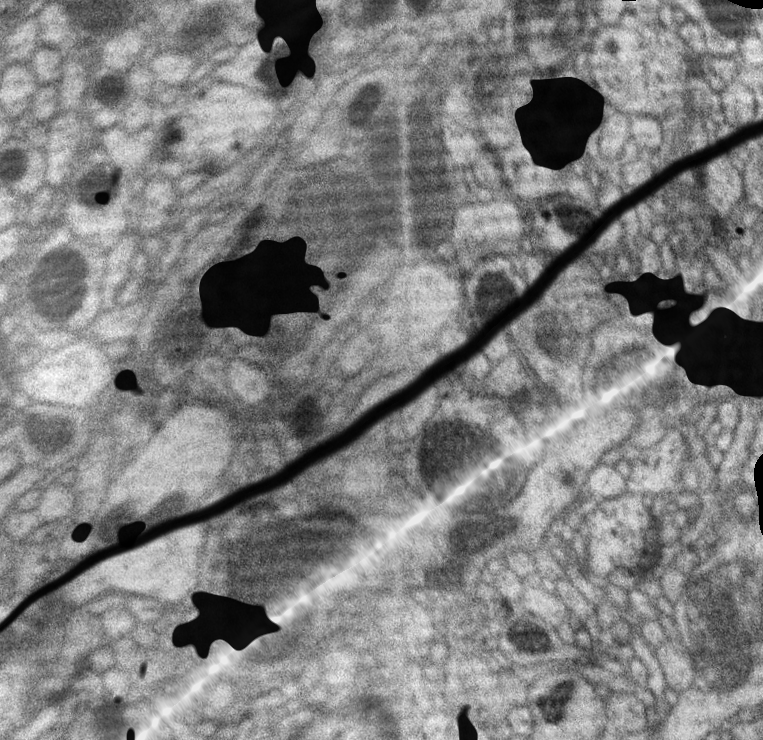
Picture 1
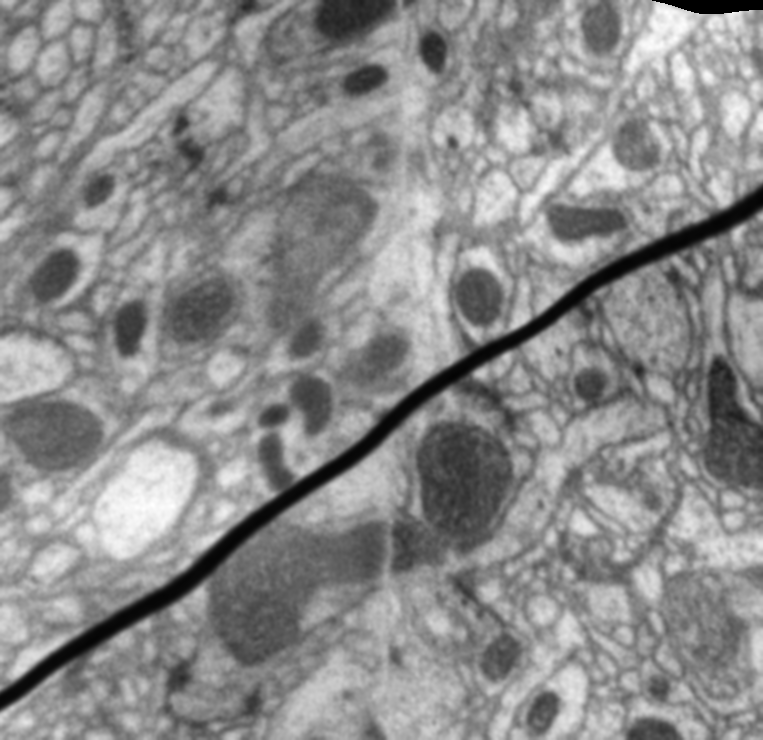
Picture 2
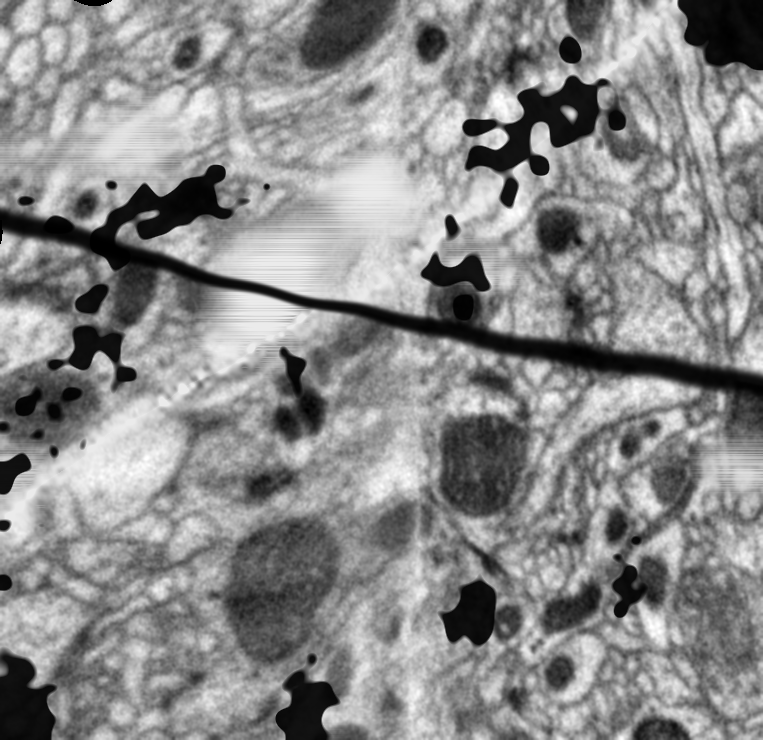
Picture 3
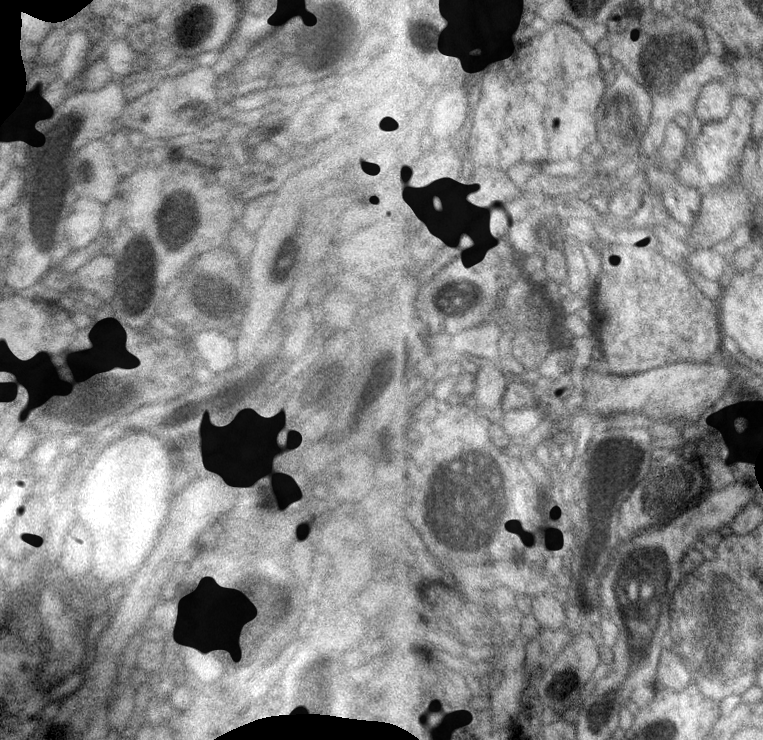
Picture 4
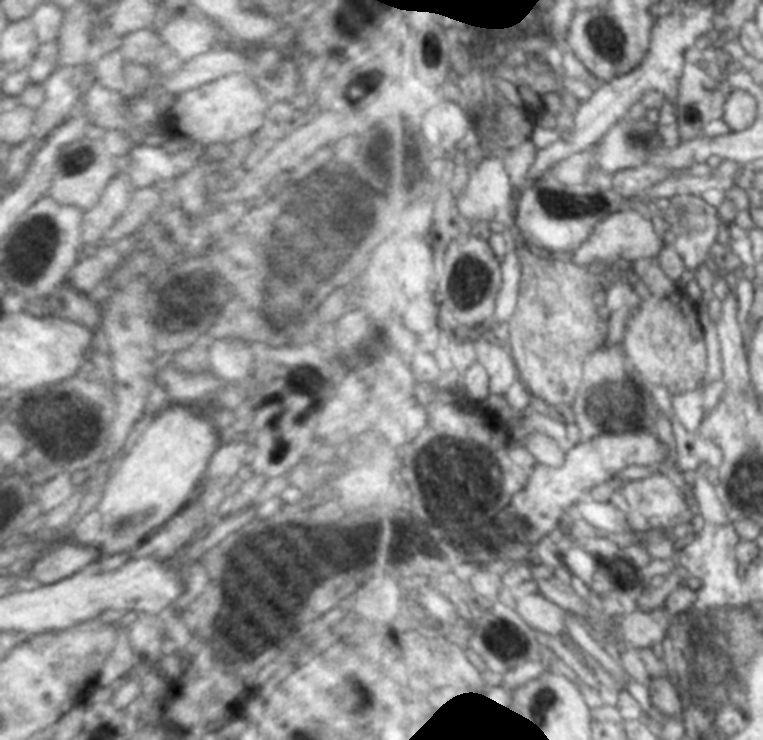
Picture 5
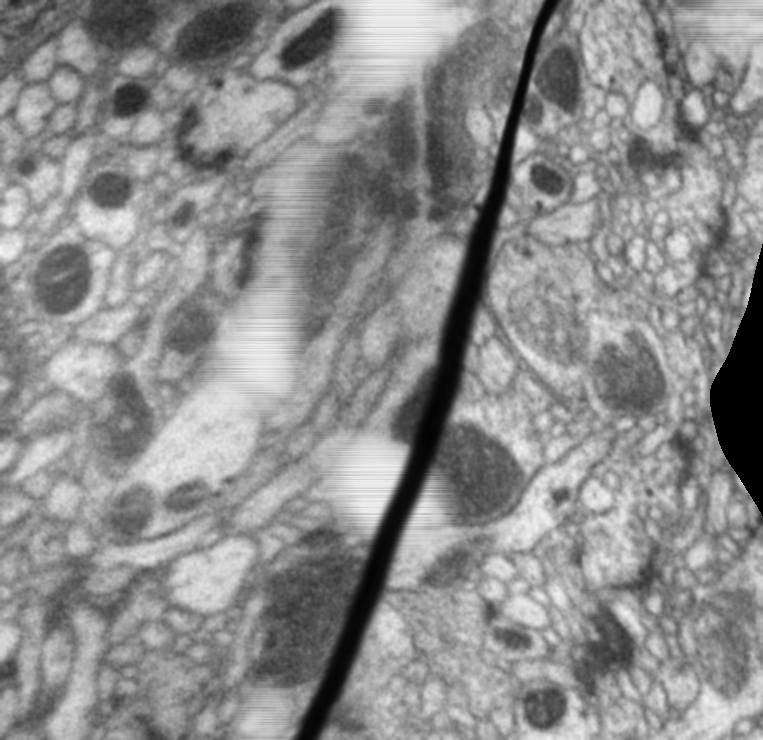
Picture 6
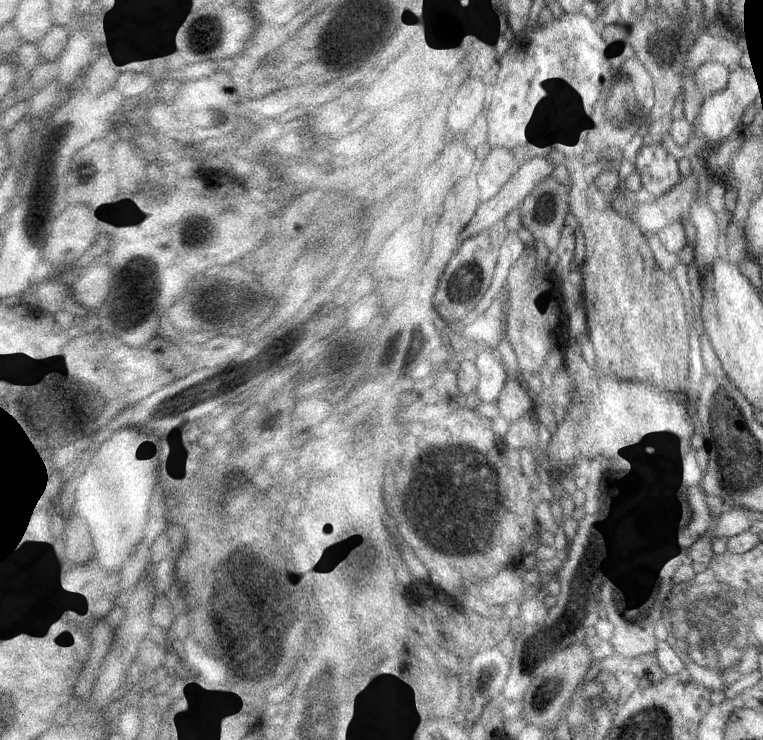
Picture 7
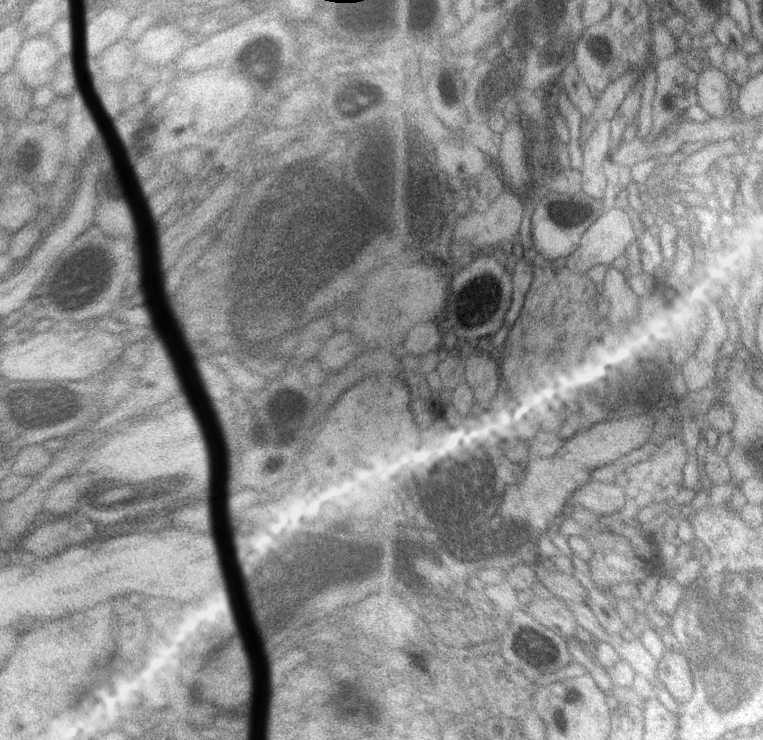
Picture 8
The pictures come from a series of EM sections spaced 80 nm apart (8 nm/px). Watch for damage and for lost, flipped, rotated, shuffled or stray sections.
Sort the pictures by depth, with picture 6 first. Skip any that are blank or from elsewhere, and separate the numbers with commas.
6, 1, 8, 5, 2, 3, 7, 4

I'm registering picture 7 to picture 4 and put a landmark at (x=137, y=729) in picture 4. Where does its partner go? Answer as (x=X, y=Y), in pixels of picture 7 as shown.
(x=143, y=729)

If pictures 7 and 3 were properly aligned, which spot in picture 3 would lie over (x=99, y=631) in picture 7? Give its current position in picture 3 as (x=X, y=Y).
(x=82, y=604)

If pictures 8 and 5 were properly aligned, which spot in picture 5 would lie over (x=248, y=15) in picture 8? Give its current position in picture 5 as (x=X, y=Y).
(x=271, y=30)

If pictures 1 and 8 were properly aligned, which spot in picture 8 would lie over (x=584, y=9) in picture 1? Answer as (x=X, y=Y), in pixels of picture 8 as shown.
(x=580, y=18)

